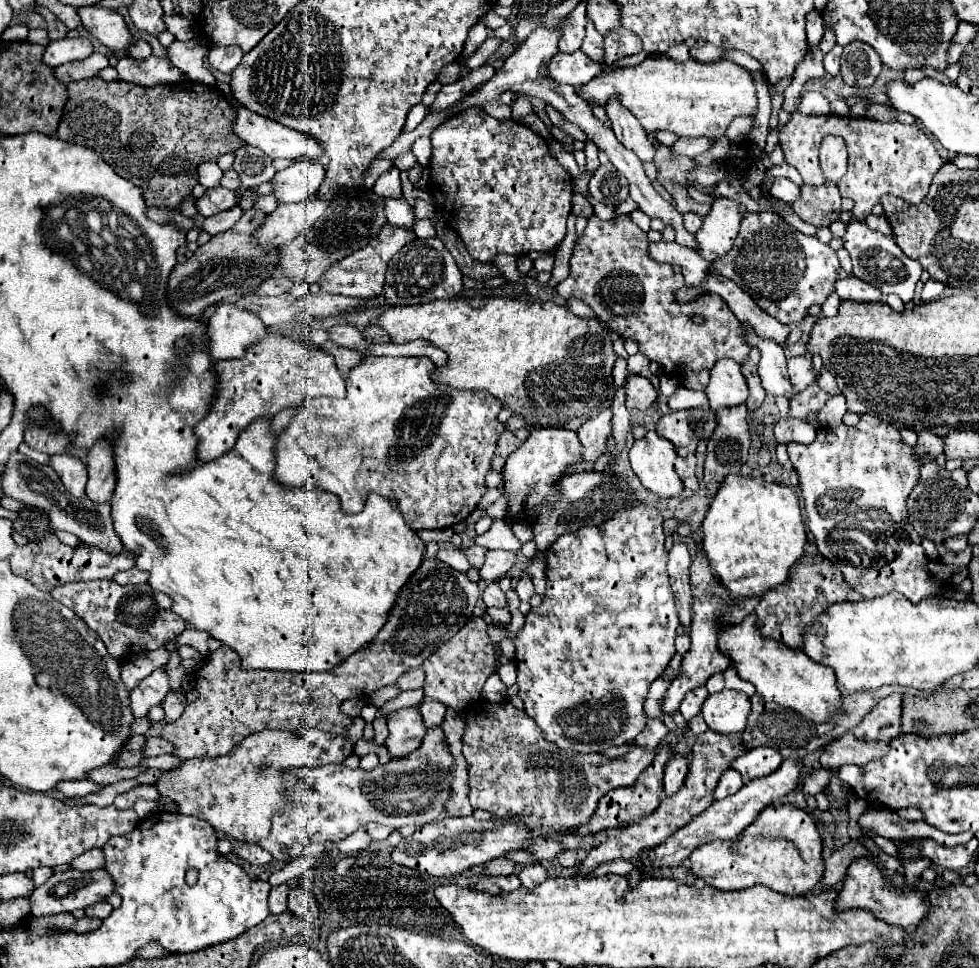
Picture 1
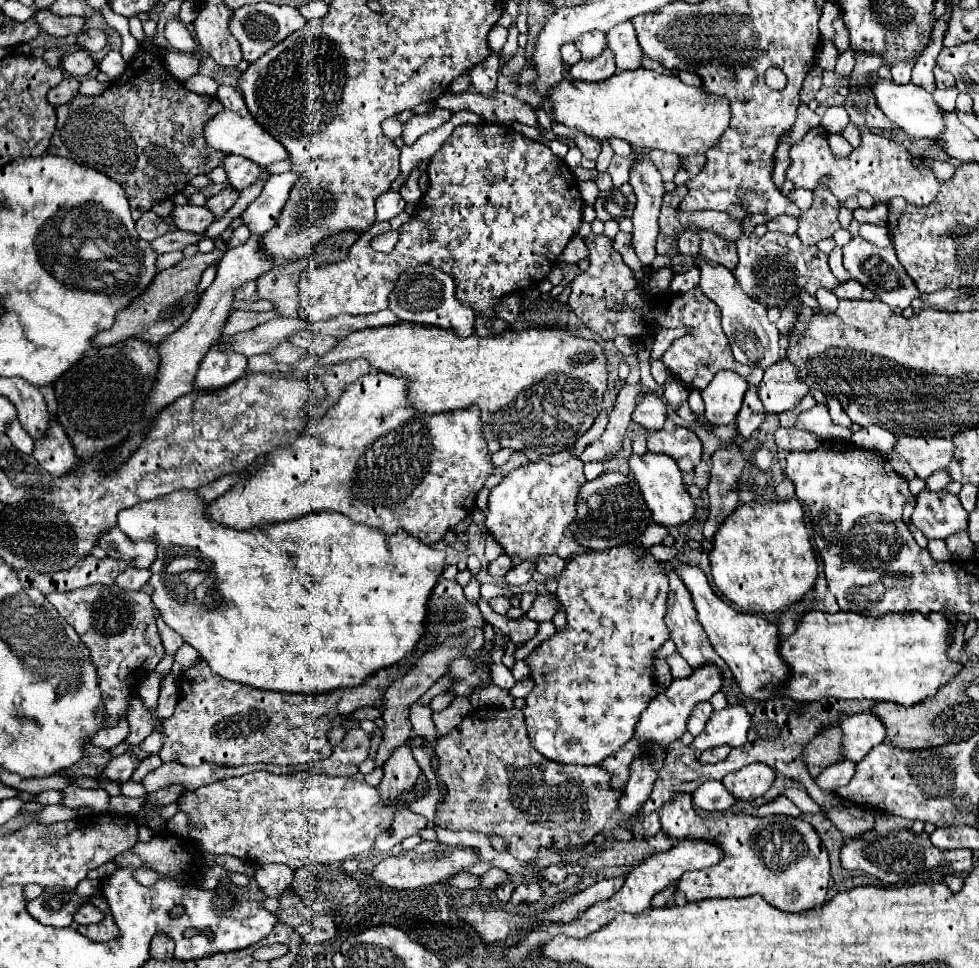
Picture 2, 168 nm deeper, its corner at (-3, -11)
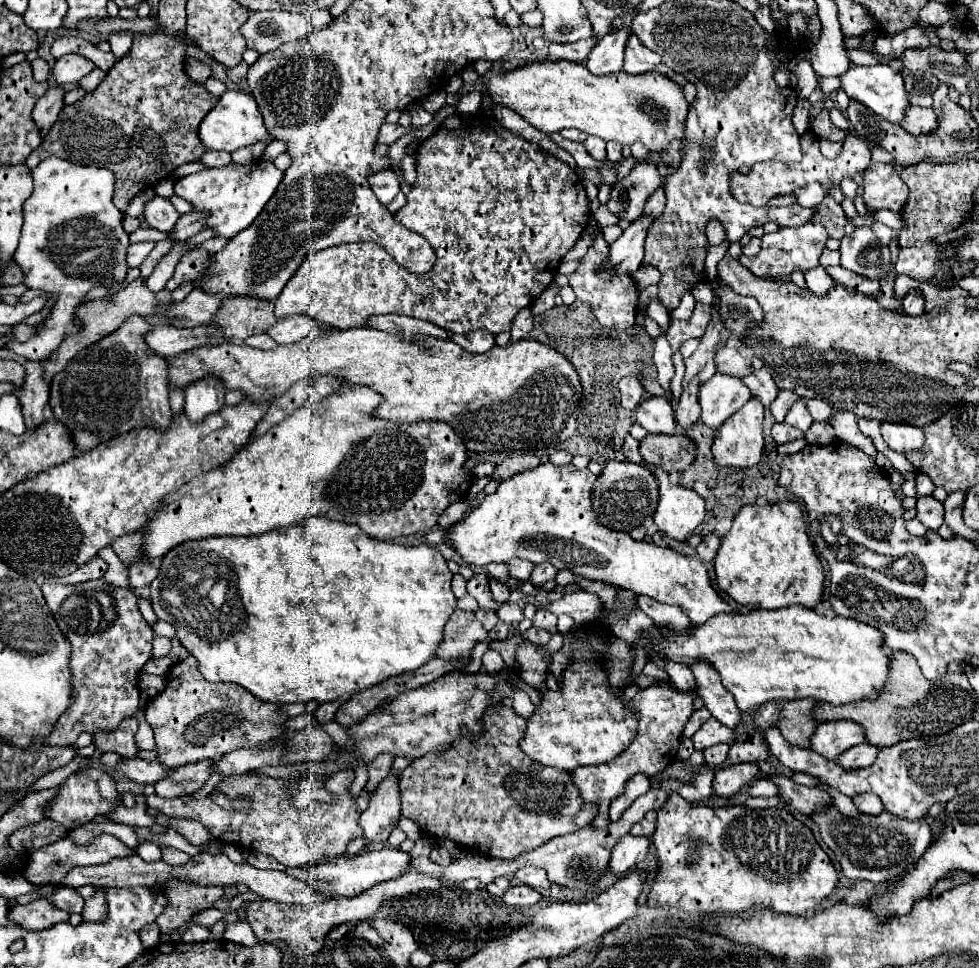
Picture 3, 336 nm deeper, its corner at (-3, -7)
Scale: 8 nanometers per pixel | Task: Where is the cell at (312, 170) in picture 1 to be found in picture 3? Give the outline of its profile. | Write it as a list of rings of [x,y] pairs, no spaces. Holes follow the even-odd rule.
[[[251,162],[245,166],[223,166],[223,168],[207,168],[199,174],[183,176],[175,182],[175,194],[189,200],[197,210],[207,210],[209,220],[207,226],[215,228],[219,236],[235,236],[261,214],[265,204],[275,194],[277,186],[283,180],[283,172],[271,162]]]

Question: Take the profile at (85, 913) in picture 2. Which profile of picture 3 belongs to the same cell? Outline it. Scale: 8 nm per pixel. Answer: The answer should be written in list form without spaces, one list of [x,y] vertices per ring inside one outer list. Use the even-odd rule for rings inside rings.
[[[61,888],[61,890],[57,890],[53,896],[51,896],[51,902],[57,906],[57,908],[61,908],[61,910],[65,910],[65,912],[69,912],[69,914],[73,914],[73,912],[77,912],[77,914],[81,914],[83,912],[83,904],[85,904],[85,900],[77,894],[77,890],[73,890],[73,888]]]

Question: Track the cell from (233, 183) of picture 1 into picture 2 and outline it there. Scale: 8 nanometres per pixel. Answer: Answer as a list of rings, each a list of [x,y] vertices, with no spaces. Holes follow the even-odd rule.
[[[227,188],[221,194],[207,198],[205,208],[215,216],[215,220],[221,220],[225,216],[225,212],[237,202],[237,198],[239,198],[239,192],[235,188]]]

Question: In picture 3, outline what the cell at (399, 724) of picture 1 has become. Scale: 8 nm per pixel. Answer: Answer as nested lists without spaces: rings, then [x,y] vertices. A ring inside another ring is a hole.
[[[389,772],[385,782],[381,782],[381,786],[371,794],[369,806],[359,818],[363,836],[369,842],[387,842],[391,830],[397,828],[401,816],[401,790],[397,790],[399,780],[399,774]]]

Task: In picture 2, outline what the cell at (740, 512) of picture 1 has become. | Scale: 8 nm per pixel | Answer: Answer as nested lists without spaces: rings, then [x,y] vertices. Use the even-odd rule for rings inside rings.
[[[795,498],[783,502],[771,500],[771,502],[741,504],[717,530],[713,550],[709,552],[709,560],[715,586],[743,612],[767,612],[767,614],[781,612],[801,602],[817,580],[815,550],[805,530],[803,508]]]

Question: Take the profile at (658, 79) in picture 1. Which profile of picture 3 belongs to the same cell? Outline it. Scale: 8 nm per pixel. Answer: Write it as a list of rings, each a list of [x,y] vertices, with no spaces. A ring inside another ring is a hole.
[[[545,60],[545,62],[531,62],[523,68],[517,68],[507,74],[493,74],[489,78],[487,92],[493,102],[507,104],[517,114],[521,114],[529,124],[539,128],[541,132],[559,132],[563,128],[577,128],[581,132],[599,136],[603,140],[613,140],[619,144],[631,146],[635,140],[643,142],[647,150],[663,150],[673,140],[685,138],[685,118],[689,112],[689,104],[683,94],[683,86],[673,82],[669,76],[661,72],[649,72],[631,76],[627,72],[607,74],[605,78],[593,76],[583,64],[567,62],[567,60]]]

